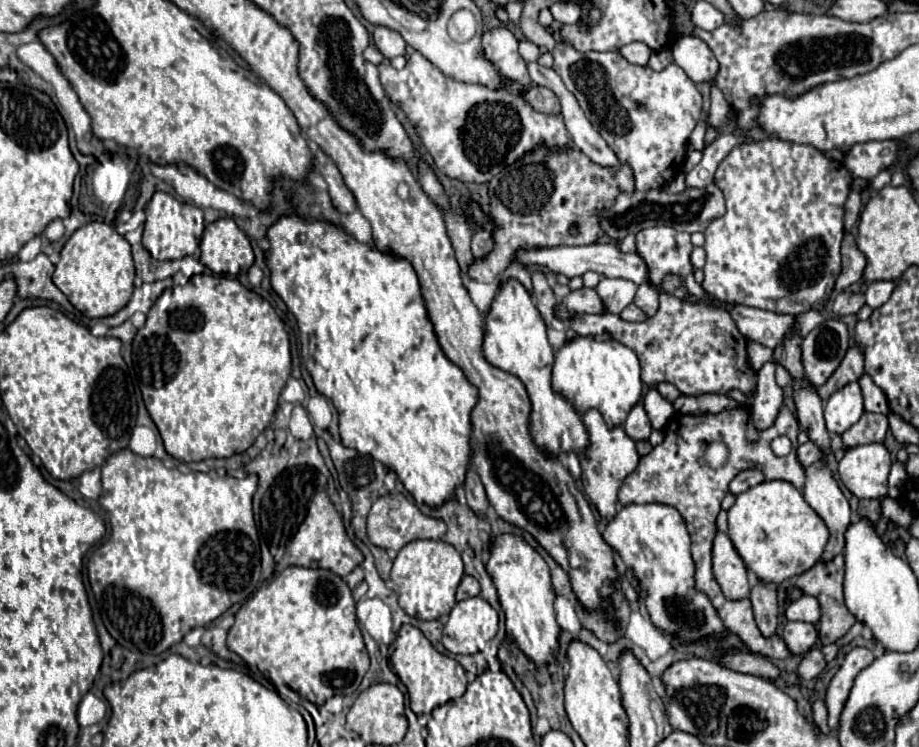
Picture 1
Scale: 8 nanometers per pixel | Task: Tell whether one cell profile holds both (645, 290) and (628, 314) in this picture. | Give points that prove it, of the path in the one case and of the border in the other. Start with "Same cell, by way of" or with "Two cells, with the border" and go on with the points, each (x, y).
Two cells, with the border (633, 302), (648, 318)

